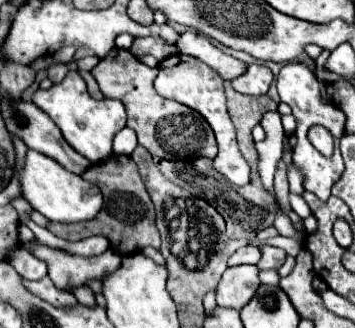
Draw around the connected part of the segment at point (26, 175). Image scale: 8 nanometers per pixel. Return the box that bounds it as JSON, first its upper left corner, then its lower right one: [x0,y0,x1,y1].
[19,149,103,223]

